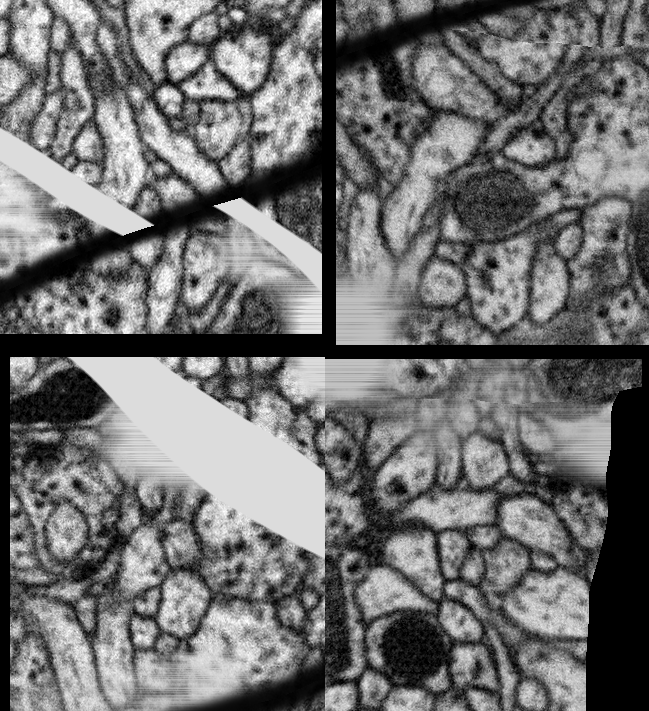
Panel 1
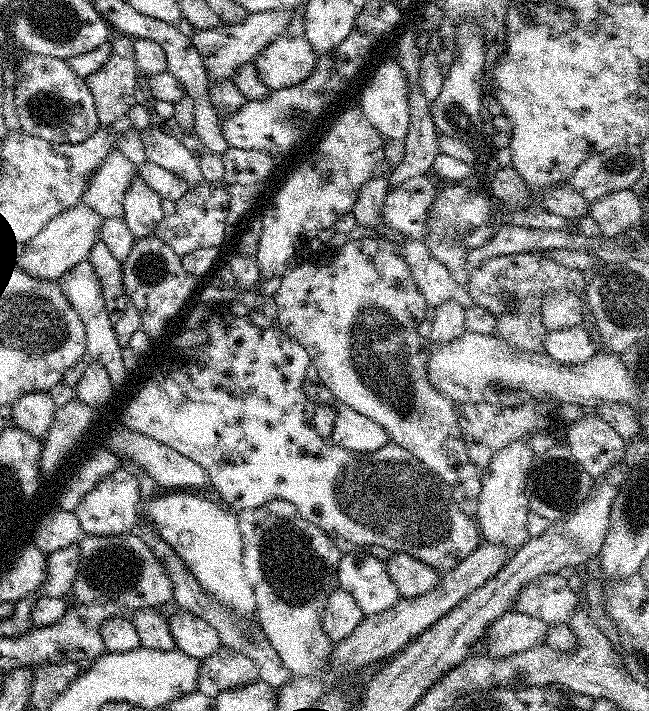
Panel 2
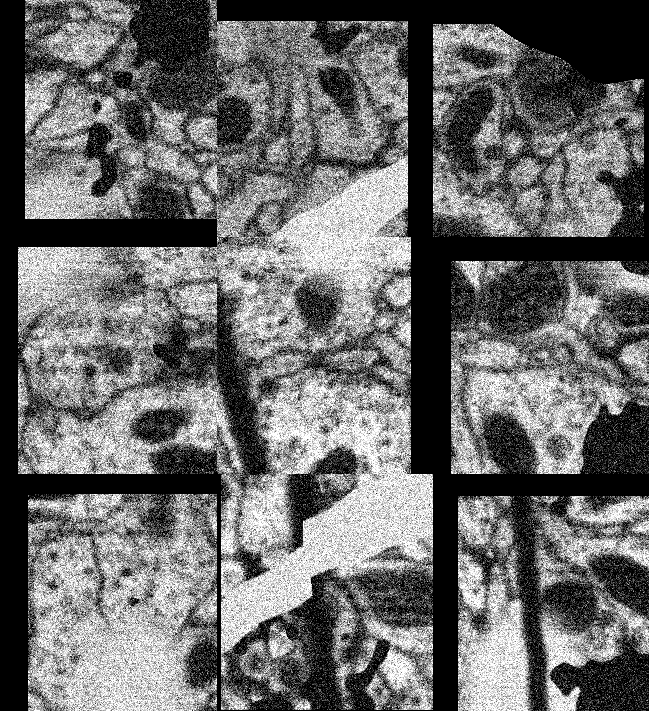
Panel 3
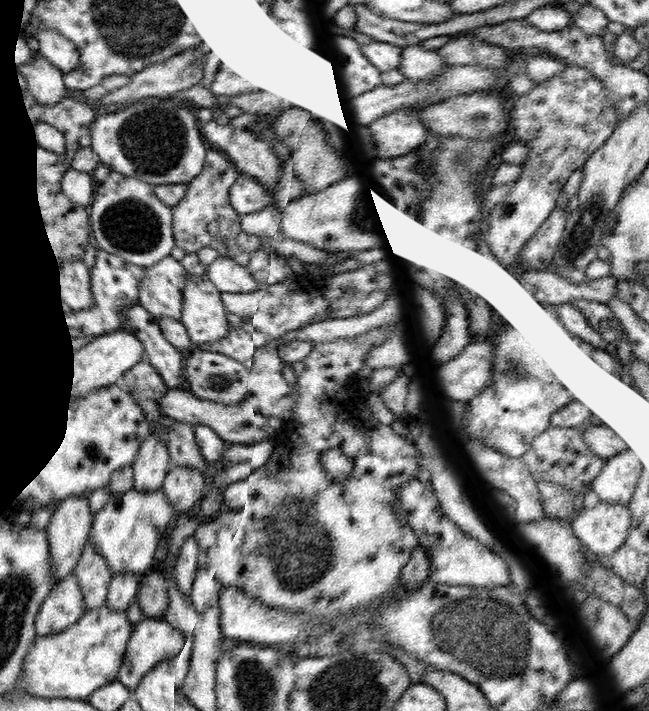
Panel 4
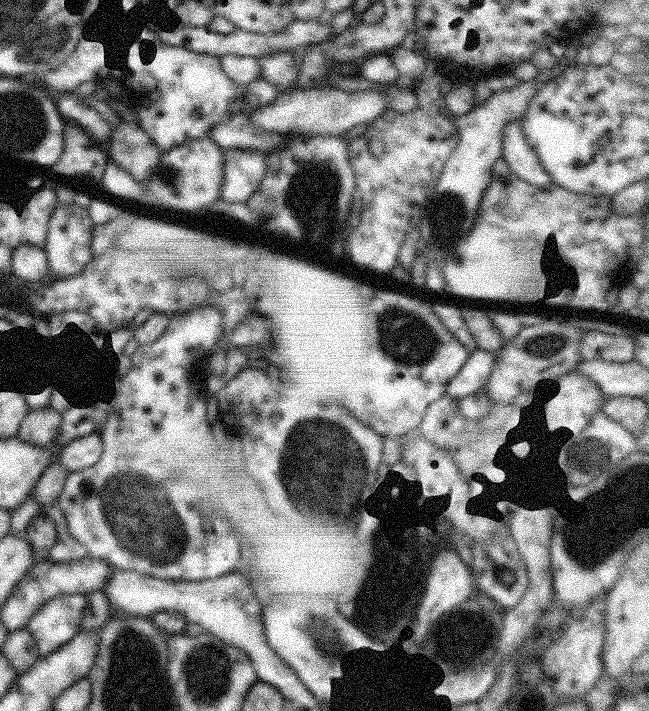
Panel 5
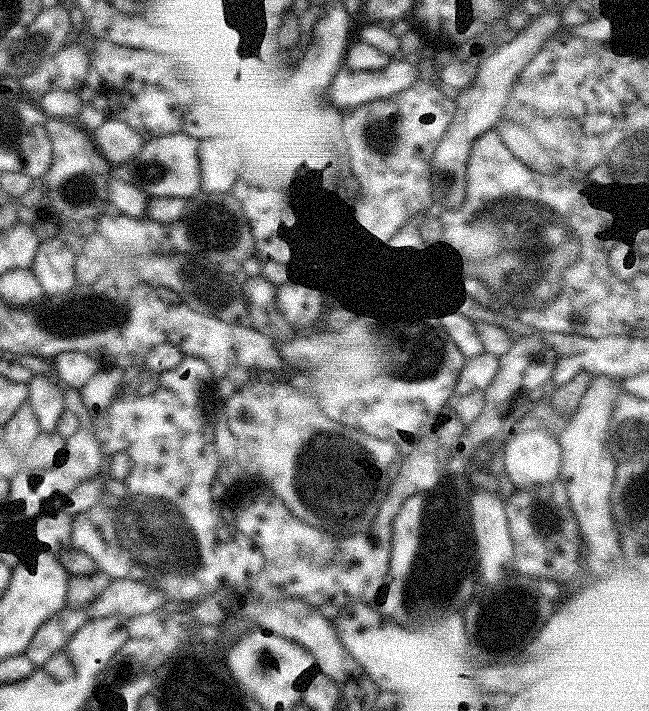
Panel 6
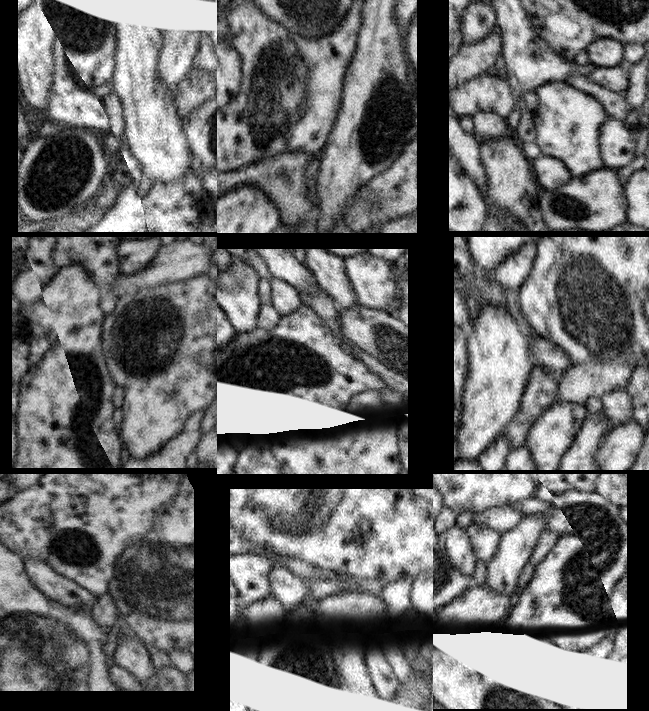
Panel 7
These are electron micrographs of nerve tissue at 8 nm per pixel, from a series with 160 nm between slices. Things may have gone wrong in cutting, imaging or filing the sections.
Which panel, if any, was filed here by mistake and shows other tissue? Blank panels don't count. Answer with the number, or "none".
3

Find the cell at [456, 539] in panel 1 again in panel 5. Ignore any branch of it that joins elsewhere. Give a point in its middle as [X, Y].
[44, 580]

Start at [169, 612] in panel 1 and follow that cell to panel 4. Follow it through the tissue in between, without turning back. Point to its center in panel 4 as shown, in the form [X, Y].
[566, 113]

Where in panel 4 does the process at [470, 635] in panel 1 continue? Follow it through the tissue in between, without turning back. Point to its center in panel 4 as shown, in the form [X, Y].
[106, 700]

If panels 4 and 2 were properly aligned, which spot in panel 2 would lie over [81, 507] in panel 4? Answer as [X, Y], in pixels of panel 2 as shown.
[38, 412]

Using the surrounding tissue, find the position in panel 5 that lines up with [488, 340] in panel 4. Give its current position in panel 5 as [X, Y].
[381, 307]

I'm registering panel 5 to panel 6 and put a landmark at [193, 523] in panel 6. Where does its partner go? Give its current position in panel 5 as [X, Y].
[176, 498]

